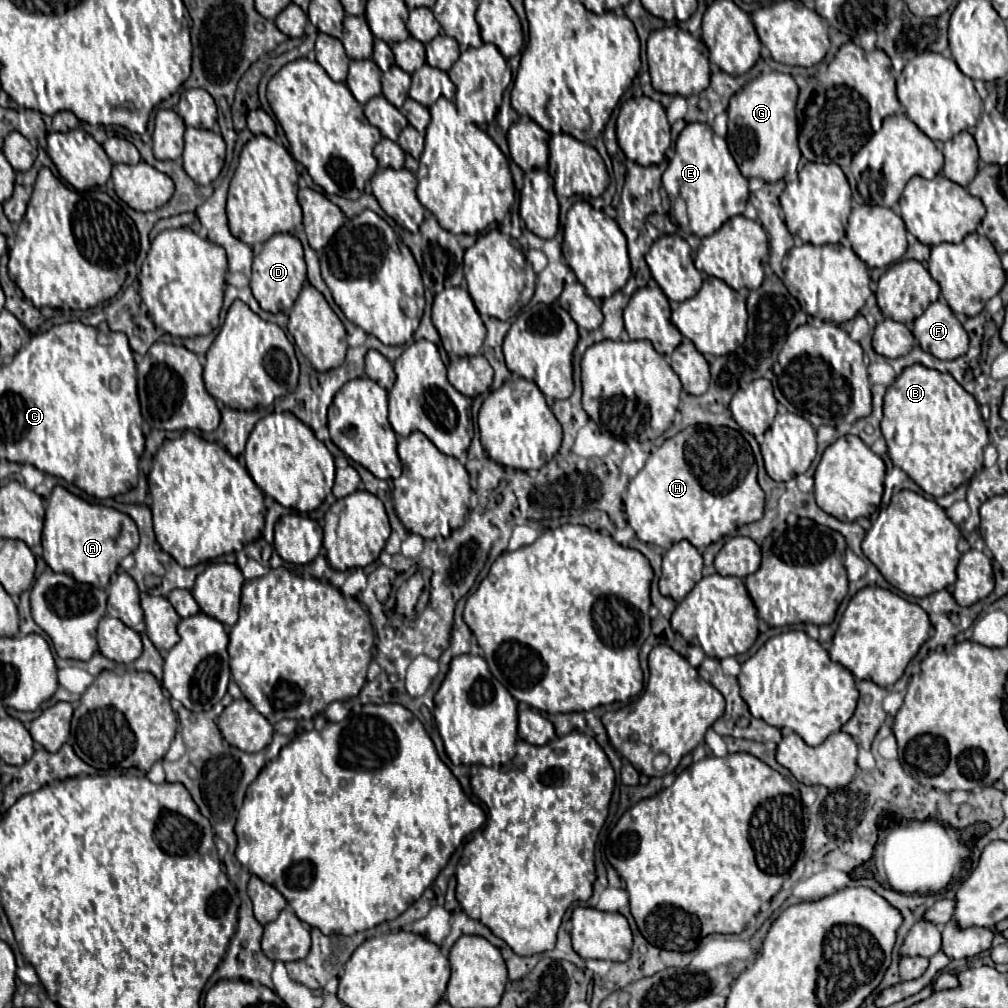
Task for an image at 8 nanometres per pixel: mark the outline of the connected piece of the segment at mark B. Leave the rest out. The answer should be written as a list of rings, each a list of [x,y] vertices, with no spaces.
[[[921,364],[905,368],[887,388],[881,432],[893,464],[935,498],[969,482],[983,468],[983,450],[989,444],[977,400],[949,372],[937,372]]]

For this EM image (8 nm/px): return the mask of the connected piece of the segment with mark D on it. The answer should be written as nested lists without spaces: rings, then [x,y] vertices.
[[[275,234],[265,244],[263,250],[253,258],[253,274],[251,274],[251,290],[255,300],[263,310],[279,314],[289,312],[293,302],[297,300],[301,286],[307,278],[307,266],[303,260],[303,246],[291,234]]]

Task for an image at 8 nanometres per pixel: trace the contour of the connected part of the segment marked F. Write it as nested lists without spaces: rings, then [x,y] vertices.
[[[937,300],[933,302],[913,324],[913,336],[917,338],[919,346],[925,352],[931,352],[933,356],[937,356],[939,360],[955,360],[959,356],[963,356],[969,348],[969,336],[963,330],[963,326],[959,324],[959,320],[955,318],[955,314],[951,312],[951,308],[943,302]]]

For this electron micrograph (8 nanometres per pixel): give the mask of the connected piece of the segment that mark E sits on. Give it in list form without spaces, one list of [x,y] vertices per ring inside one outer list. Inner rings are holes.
[[[691,122],[683,128],[675,142],[675,154],[663,174],[663,188],[667,190],[671,204],[675,204],[677,198],[685,200],[691,234],[705,238],[729,218],[743,214],[749,198],[747,186],[749,182],[741,176],[731,158],[725,138],[713,134],[713,130],[703,122]]]

